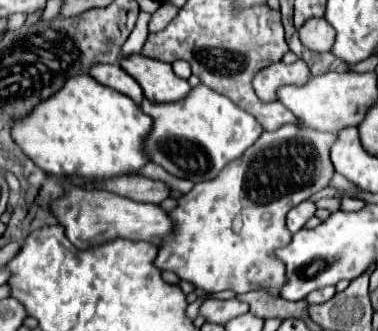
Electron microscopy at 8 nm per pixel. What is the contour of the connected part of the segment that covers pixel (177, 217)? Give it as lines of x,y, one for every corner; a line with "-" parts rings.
284,124
274,132
262,132
242,160
228,164
228,168
224,168
214,180
194,184
194,188
180,198
178,208
170,212
172,220
176,222
176,234
168,238
164,246
160,246
154,260
156,268
172,270
178,278
194,284
206,294
216,294
222,290
244,294
260,288
268,288
268,292
278,294
286,276
284,264
274,256
274,250
292,240
292,234
286,228
286,214
300,202
308,200
308,196
328,186
334,174
334,166
328,156
332,140
334,134
330,132
308,128
298,130
294,124

